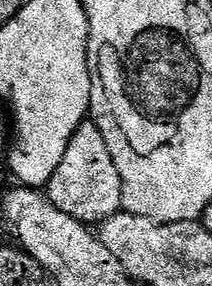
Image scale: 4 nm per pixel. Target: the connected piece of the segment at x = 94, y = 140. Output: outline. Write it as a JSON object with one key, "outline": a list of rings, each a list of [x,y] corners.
{"outline":[[[92,122],[79,125],[67,146],[67,154],[63,154],[63,162],[59,162],[59,170],[51,174],[47,185],[49,201],[86,226],[100,226],[123,208],[121,175],[111,158],[109,145],[99,125]]]}

